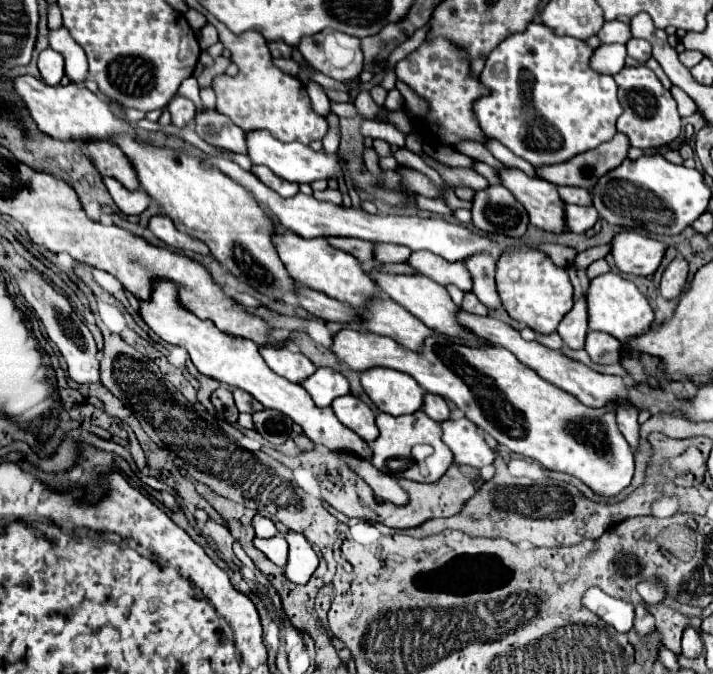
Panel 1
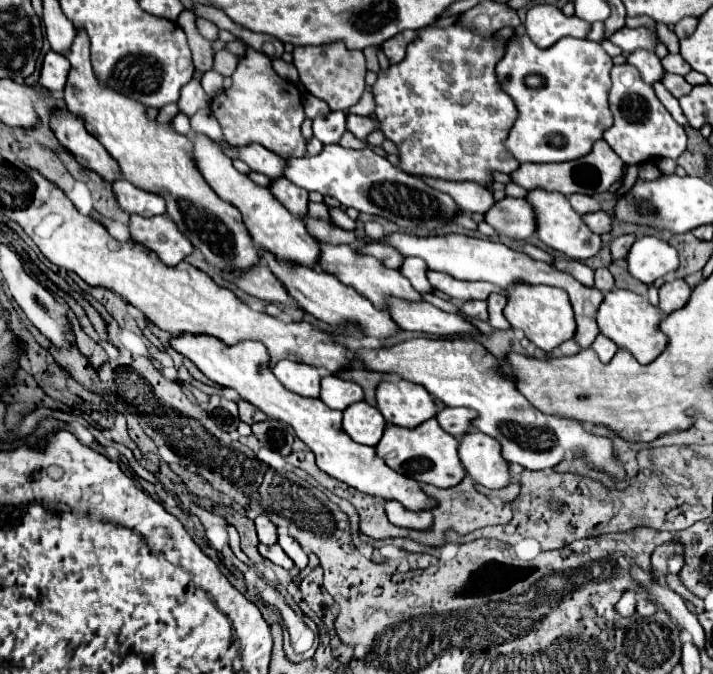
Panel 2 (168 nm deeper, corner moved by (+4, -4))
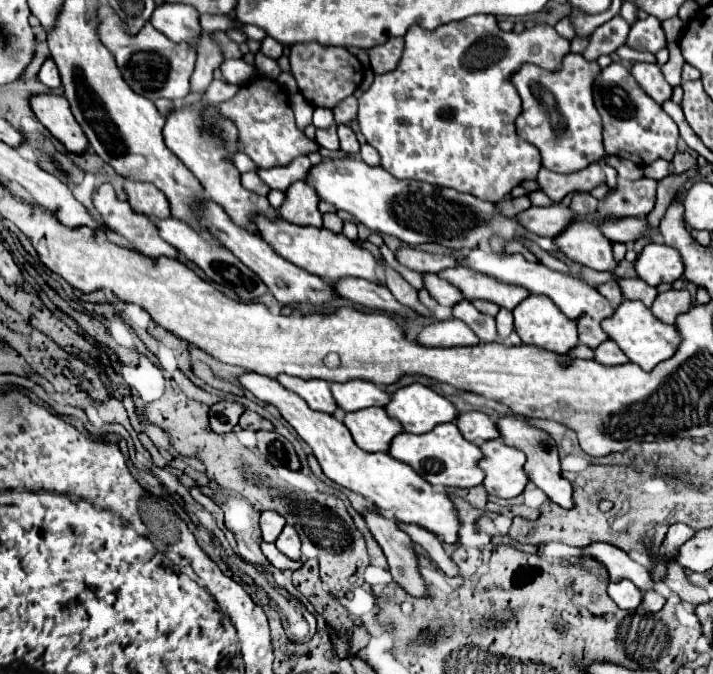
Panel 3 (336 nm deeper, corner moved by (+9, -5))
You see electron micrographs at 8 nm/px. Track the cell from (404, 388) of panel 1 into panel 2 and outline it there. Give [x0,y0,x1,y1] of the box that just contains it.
[377,375,439,429]

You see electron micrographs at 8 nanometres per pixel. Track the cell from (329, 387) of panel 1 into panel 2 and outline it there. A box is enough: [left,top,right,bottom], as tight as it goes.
[321,375,365,411]

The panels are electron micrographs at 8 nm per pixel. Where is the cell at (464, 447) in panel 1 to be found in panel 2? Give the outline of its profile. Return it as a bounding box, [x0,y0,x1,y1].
[459,431,511,489]

